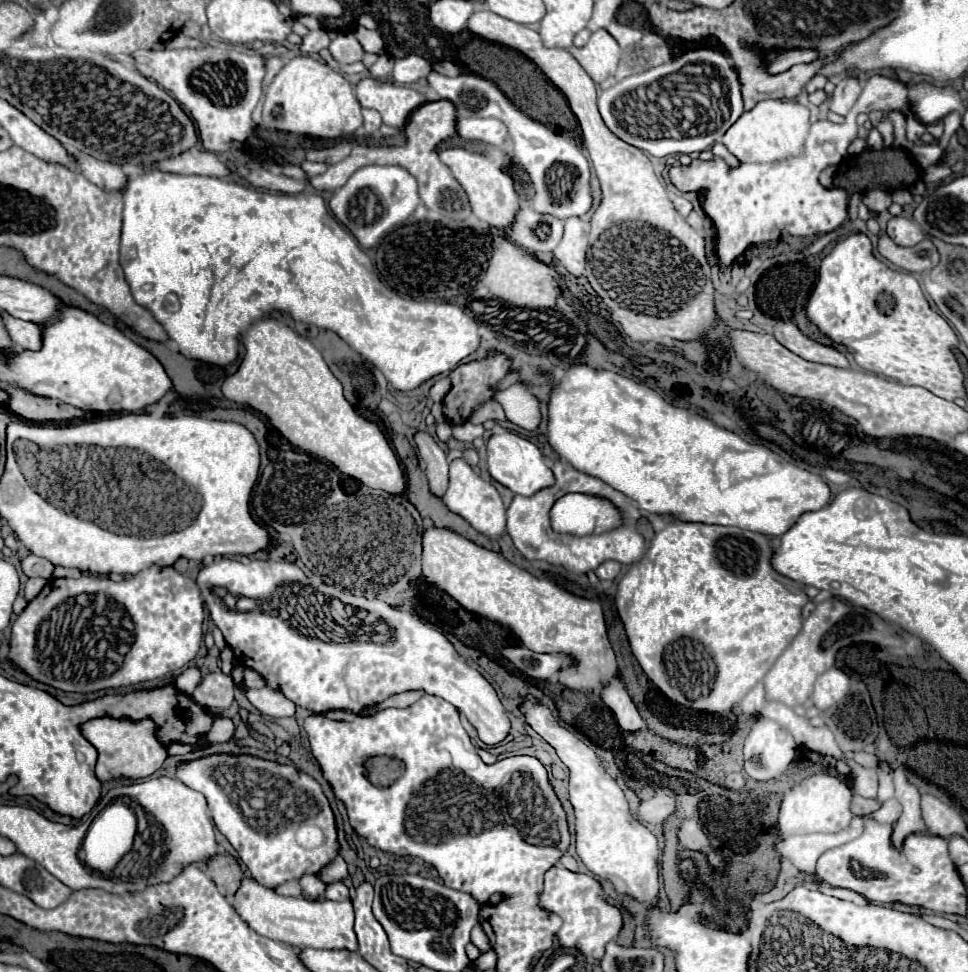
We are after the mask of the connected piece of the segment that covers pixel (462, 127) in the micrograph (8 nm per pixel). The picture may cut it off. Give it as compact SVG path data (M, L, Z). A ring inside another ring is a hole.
M467 117L467 119L457 119L457 133L463 139L469 141L483 141L489 145L501 145L509 133L507 127L499 119L477 119L477 117Z

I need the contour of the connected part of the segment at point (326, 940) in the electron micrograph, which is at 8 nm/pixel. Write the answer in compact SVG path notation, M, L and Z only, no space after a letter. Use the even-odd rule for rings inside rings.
M243 879L239 895L233 899L233 907L241 919L259 935L273 941L289 943L293 947L315 949L349 949L357 951L357 939L353 933L353 907L349 901L307 901L303 897L281 897L273 889L259 885L253 879Z

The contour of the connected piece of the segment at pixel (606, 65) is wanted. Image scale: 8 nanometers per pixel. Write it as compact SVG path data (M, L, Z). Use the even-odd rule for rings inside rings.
M599 29L591 35L585 47L571 47L569 53L579 61L579 65L595 83L601 83L615 73L621 49L605 29Z

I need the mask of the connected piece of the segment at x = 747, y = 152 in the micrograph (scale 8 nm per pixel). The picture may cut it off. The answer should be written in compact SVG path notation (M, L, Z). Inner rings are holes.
M761 101L753 111L747 111L739 121L725 133L723 145L741 161L741 163L771 163L787 157L795 157L805 147L805 137L811 127L809 109L795 101Z

